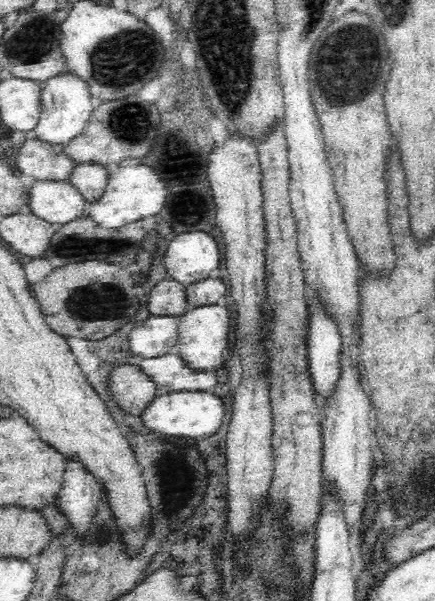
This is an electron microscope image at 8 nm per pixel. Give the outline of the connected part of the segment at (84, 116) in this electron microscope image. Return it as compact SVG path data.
M68 71L50 77L42 83L41 99L40 119L30 135L49 143L60 143L65 146L85 129L96 105L93 104L88 83Z

